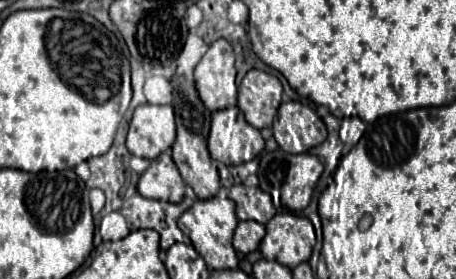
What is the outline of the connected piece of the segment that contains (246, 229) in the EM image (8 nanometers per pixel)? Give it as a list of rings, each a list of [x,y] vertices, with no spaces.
[[[239,221],[235,235],[233,235],[233,247],[241,253],[251,253],[259,247],[261,239],[265,237],[265,227],[257,221]]]

